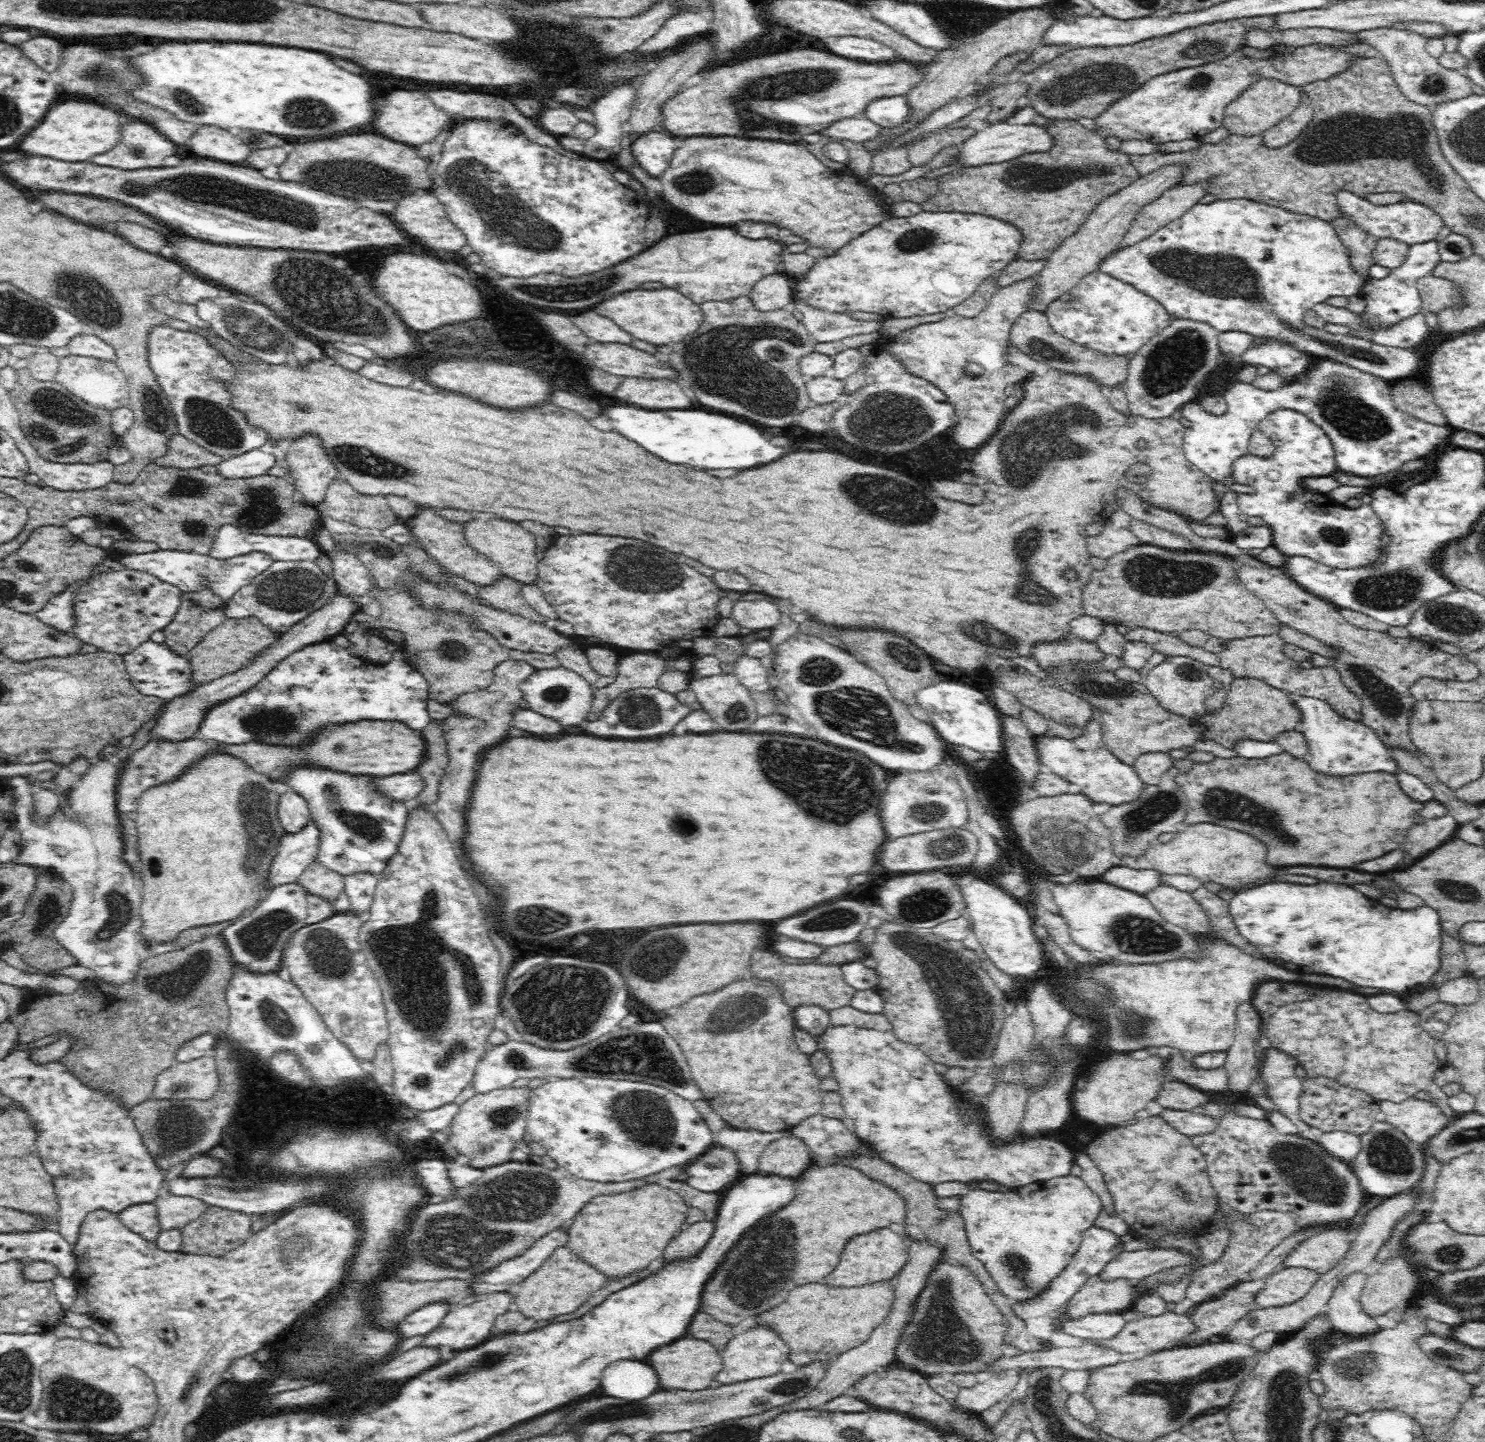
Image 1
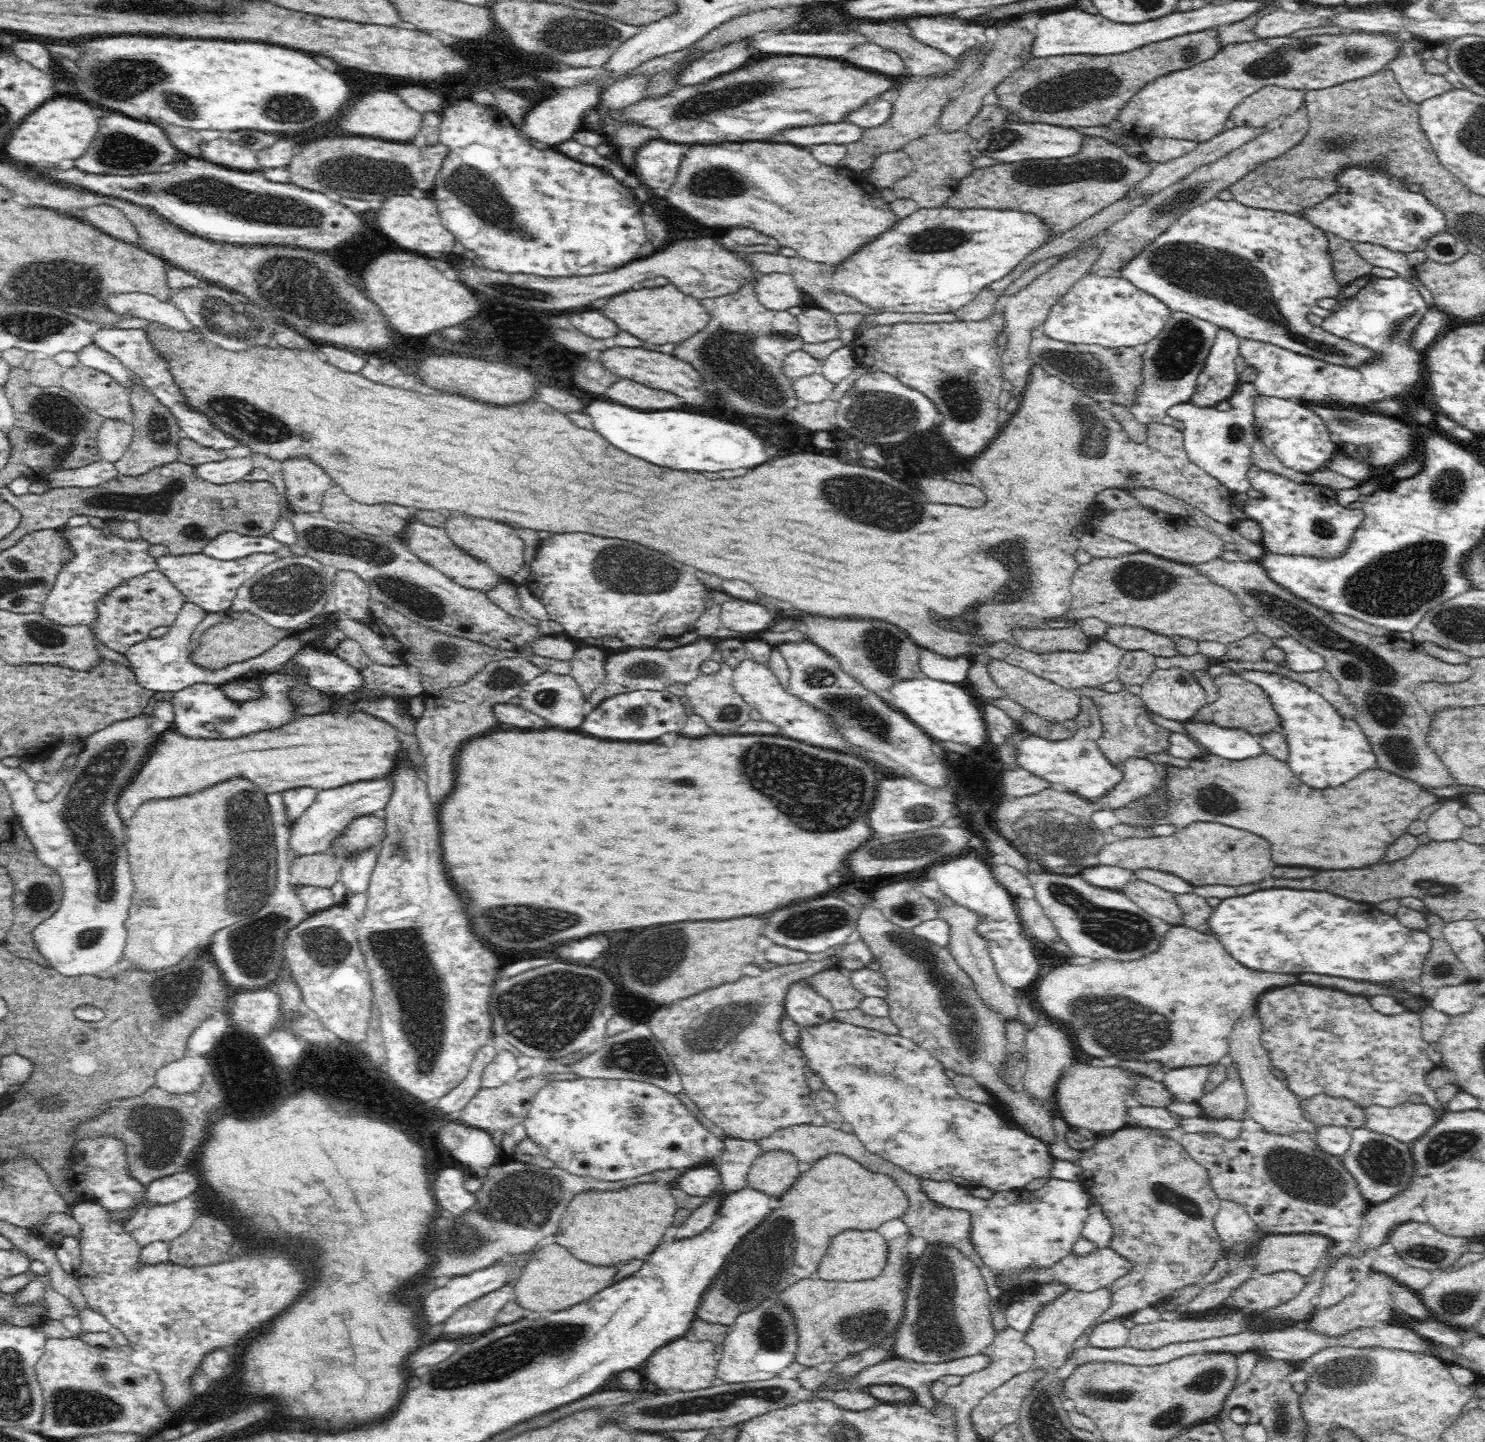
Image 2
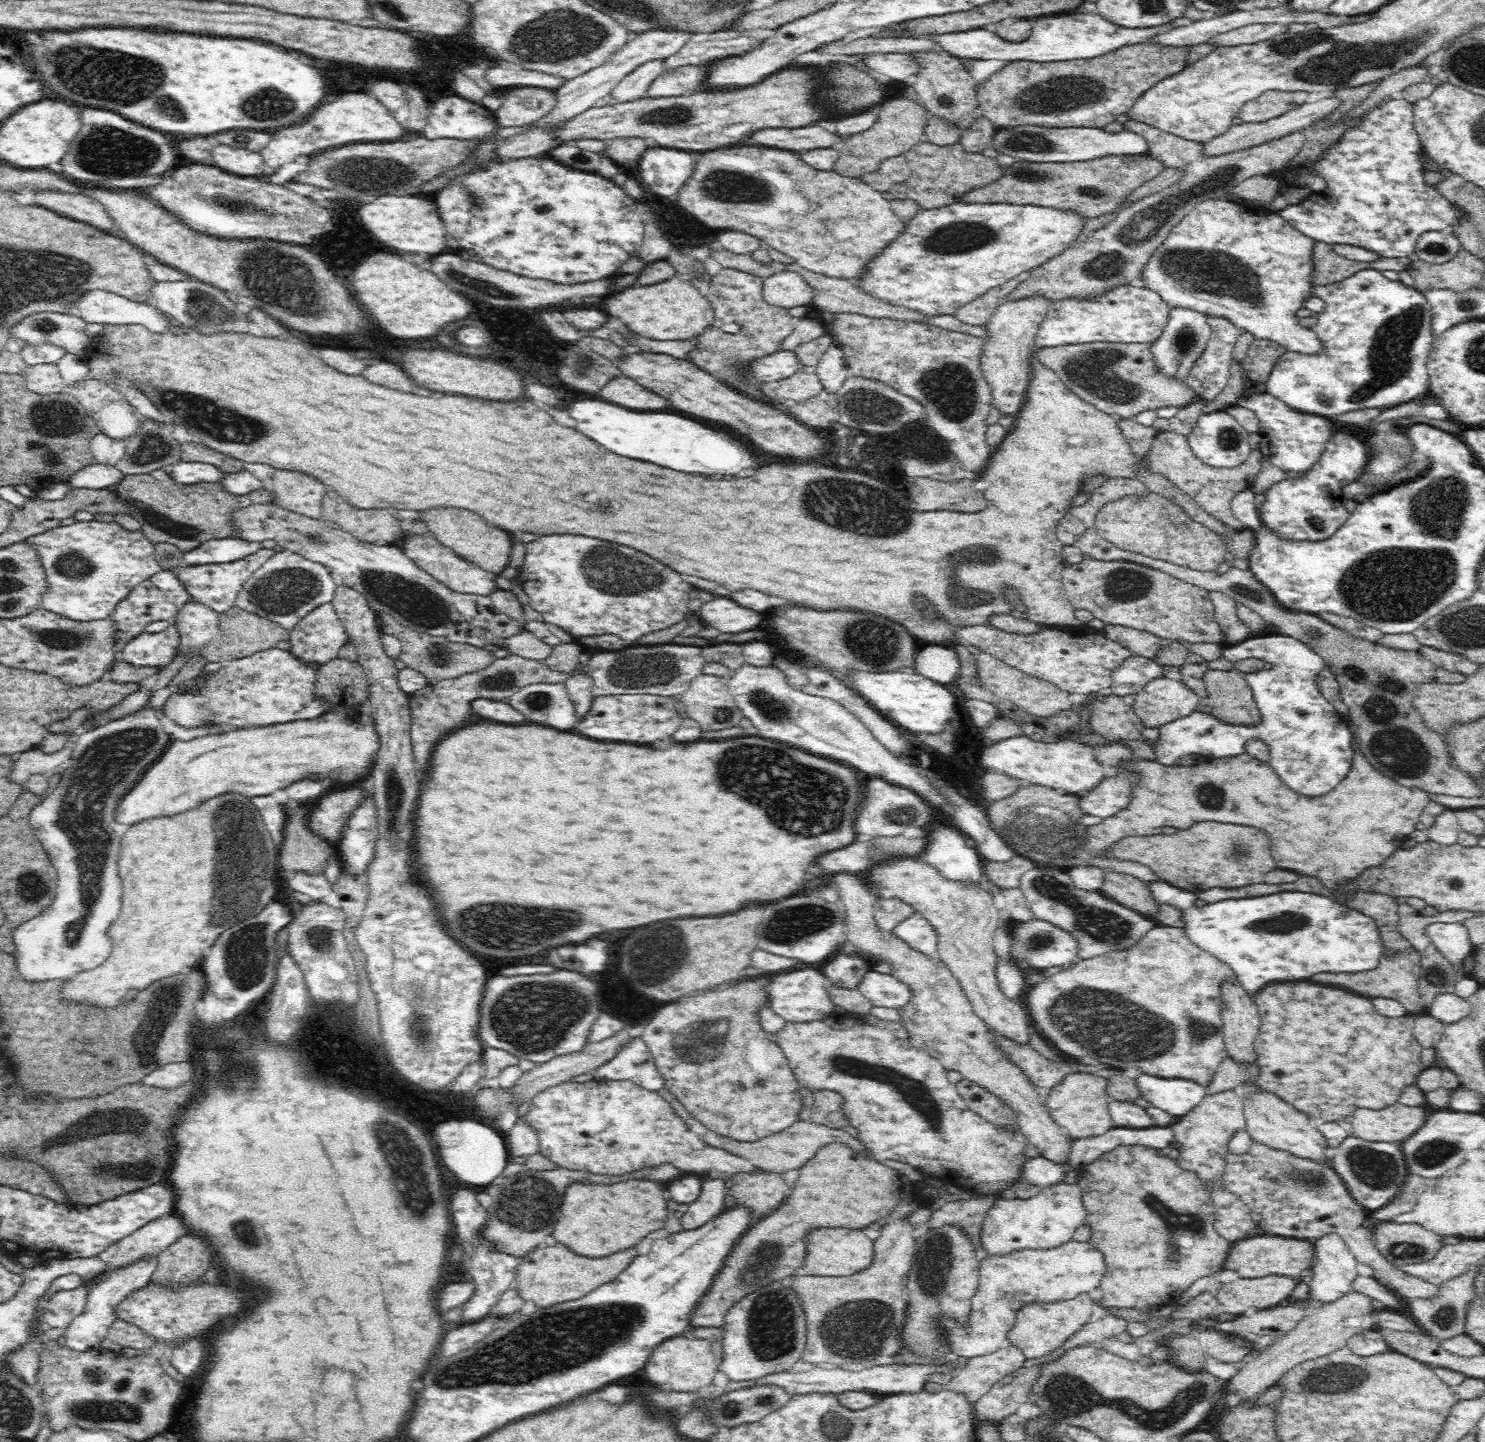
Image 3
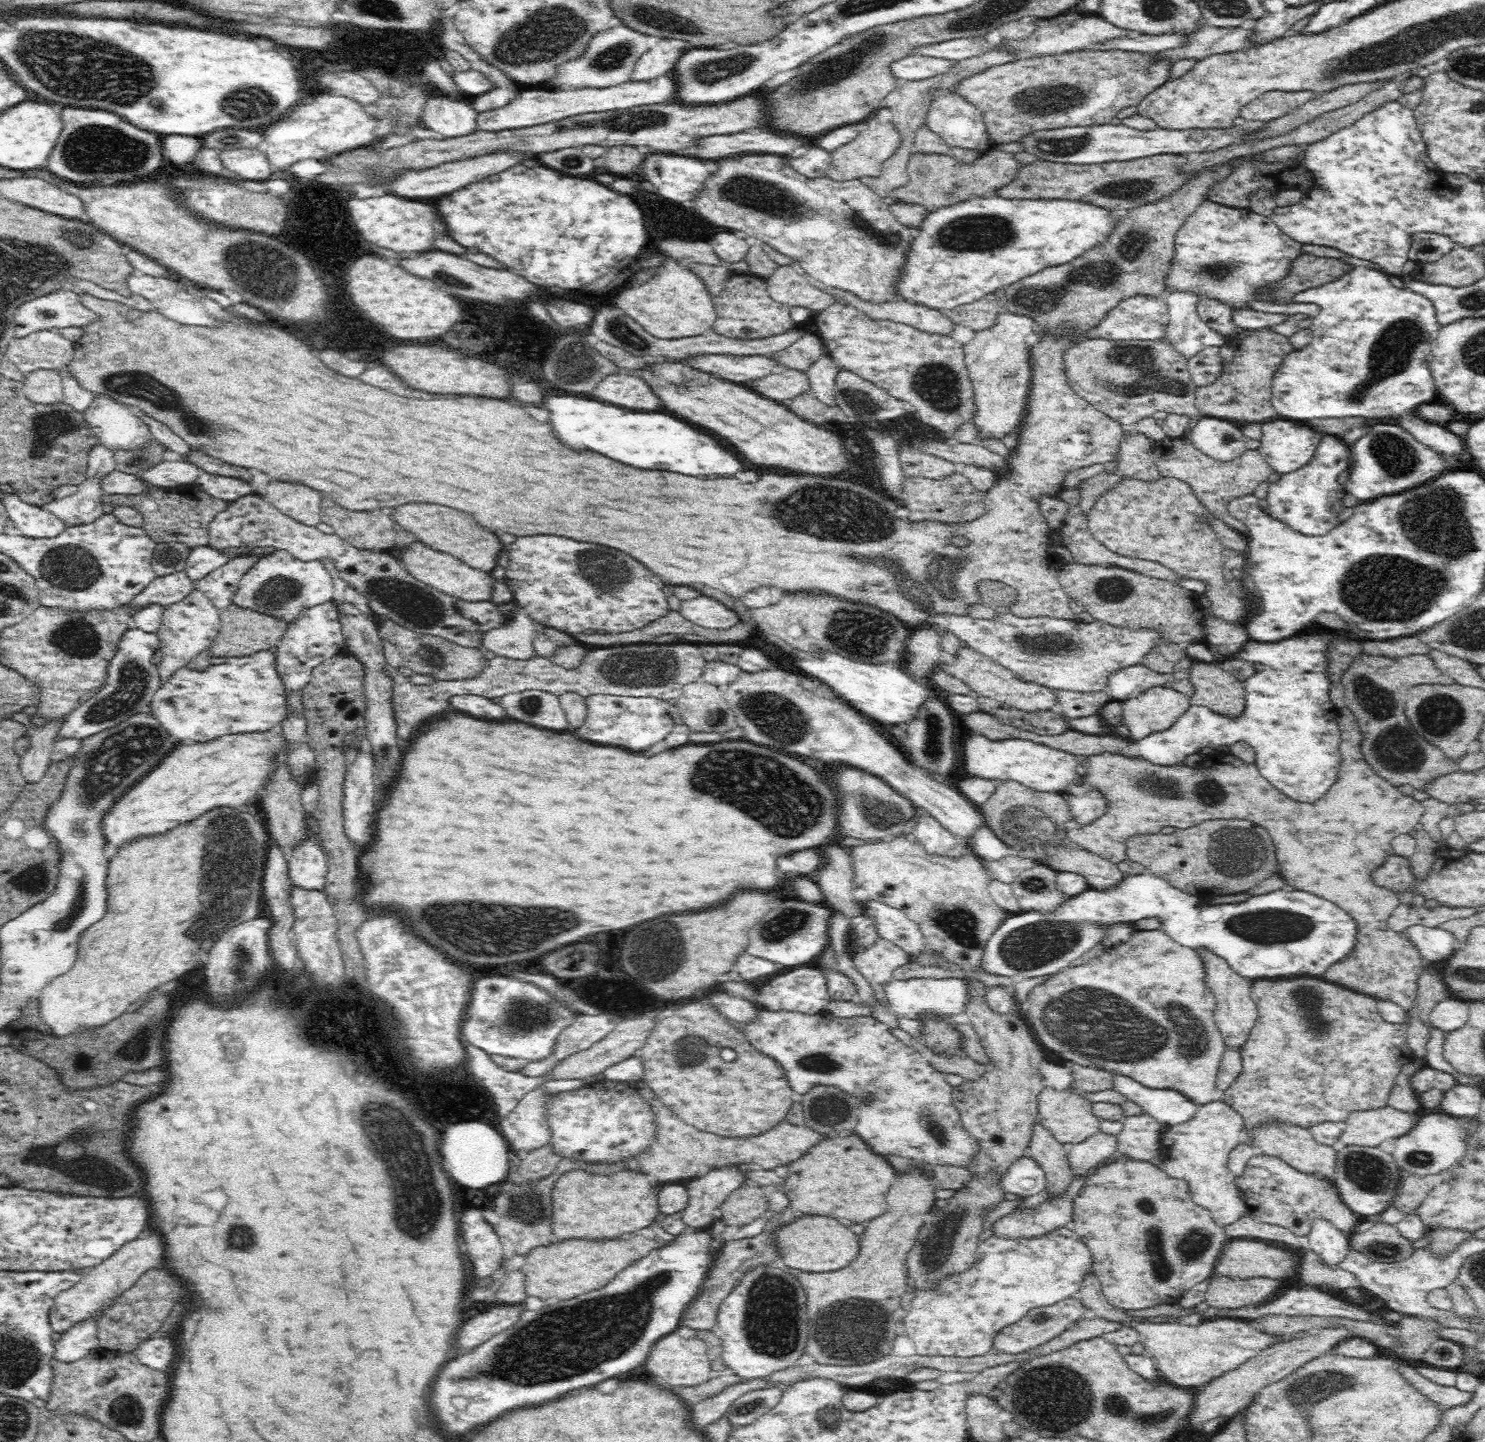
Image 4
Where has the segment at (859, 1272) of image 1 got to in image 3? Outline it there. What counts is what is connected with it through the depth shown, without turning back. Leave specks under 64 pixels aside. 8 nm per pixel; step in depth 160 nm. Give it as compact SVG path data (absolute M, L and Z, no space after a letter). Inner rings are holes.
M812 1228L803 1238L804 1256L800 1272L818 1277L839 1277L854 1274L869 1265L873 1257L873 1240L862 1230L848 1228Z

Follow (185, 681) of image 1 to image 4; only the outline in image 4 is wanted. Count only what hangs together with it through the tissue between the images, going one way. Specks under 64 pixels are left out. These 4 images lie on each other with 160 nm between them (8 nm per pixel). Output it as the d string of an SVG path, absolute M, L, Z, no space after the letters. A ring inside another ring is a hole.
M138 628L122 633L116 644L114 657L107 664L104 686L92 698L88 698L66 715L66 722L62 724L62 730L56 739L66 737L82 740L124 722L133 714L148 713L153 694L164 682L158 673L158 667L152 662L158 649L160 641L155 633L146 633Z

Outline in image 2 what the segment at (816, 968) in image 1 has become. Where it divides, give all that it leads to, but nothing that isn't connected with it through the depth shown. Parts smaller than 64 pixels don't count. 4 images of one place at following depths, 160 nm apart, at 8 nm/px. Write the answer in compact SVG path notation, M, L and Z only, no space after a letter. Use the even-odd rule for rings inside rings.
M825 969L808 978L808 981L818 994L832 1003L834 1010L852 1010L859 1008L864 995L854 988L849 974L839 969Z

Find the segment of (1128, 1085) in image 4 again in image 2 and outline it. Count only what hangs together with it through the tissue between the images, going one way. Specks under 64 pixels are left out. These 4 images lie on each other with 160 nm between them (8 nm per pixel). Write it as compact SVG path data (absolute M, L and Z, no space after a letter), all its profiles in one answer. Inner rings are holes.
M1212 1066L1168 1069L1162 1078L1164 1089L1170 1093L1174 1102L1198 1103L1204 1096L1209 1070Z

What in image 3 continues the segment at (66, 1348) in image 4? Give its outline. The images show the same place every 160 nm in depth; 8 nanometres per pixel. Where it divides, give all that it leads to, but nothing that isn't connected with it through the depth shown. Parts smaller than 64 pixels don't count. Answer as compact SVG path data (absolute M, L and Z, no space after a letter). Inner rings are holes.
M146 1258L146 1260L134 1262L126 1268L118 1268L118 1270L108 1272L100 1284L92 1286L90 1294L88 1294L84 1314L74 1317L67 1329L64 1330L64 1346L76 1352L86 1352L90 1349L100 1348L102 1342L107 1340L108 1327L117 1319L116 1310L118 1310L118 1306L125 1302L130 1294L142 1290L146 1284L149 1284L150 1275L155 1269L156 1263L155 1258Z

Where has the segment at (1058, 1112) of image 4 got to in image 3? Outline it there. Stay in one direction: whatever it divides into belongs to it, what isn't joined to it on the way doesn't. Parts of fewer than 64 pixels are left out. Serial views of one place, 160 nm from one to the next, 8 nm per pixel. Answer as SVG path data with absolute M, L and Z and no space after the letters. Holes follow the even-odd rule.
M1072 1072L1060 1084L1050 1089L1045 1101L1048 1117L1054 1121L1054 1125L1065 1132L1071 1141L1097 1137L1116 1127L1108 1114L1108 1103L1111 1097L1106 1095L1106 1081L1106 1078L1094 1074Z

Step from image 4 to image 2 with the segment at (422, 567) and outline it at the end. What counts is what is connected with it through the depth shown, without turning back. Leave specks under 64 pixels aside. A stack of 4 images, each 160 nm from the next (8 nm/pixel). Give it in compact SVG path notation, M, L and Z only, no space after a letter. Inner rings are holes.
M409 520L404 530L402 530L400 538L414 556L417 556L422 562L432 566L432 568L439 570L444 576L451 578L458 586L481 590L486 593L496 588L504 580L501 575L494 572L487 564L460 550L447 537L442 526L426 526L421 522Z

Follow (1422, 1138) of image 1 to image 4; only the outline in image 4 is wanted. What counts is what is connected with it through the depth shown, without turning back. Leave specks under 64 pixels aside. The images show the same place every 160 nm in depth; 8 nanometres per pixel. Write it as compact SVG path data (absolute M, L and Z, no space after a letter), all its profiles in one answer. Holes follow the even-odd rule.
M1390 1107L1375 1110L1355 1111L1346 1122L1346 1130L1338 1138L1337 1147L1366 1146L1382 1147L1390 1141L1407 1134L1418 1119L1415 1115L1400 1112Z

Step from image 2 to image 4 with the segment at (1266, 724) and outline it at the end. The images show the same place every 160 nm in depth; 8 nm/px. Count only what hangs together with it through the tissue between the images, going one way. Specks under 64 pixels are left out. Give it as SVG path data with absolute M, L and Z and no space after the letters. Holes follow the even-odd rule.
M1192 660L1189 669L1188 677L1194 686L1191 705L1208 707L1225 717L1241 713L1245 703L1243 682L1220 668L1217 662Z

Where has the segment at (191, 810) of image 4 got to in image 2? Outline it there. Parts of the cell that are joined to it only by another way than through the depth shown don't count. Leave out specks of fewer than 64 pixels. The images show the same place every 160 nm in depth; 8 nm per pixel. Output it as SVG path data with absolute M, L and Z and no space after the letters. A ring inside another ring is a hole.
M355 710L351 713L326 713L314 716L302 716L279 727L259 730L236 738L190 738L178 736L174 727L163 732L160 744L156 744L150 760L134 776L117 800L117 811L122 820L130 820L144 802L148 800L170 800L192 796L216 784L244 778L252 782L262 794L283 793L285 790L300 787L314 787L319 790L330 790L360 781L378 780L386 777L393 769L398 758L400 739L398 730L390 723L366 711Z

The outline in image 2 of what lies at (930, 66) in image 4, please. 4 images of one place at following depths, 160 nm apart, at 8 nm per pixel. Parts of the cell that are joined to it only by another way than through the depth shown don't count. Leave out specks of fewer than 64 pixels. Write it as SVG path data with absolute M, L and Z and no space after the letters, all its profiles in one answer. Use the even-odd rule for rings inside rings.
M874 42L856 46L852 51L853 55L849 60L855 67L892 78L909 74L906 63L898 53L882 48Z

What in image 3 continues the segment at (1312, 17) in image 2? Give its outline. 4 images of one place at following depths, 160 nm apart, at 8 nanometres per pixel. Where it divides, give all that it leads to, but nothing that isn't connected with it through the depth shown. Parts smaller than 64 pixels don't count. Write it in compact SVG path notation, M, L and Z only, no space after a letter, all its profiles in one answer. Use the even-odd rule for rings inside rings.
M1254 23L1226 31L1224 34L1214 35L1206 43L1220 47L1256 44L1287 30L1288 25Z

